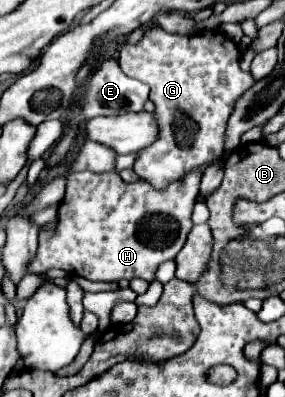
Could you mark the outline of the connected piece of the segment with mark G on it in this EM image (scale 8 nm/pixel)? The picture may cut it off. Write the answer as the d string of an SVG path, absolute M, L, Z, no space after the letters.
M156 27L156 31L146 33L138 45L120 49L118 63L124 75L150 87L150 101L154 103L152 115L160 127L160 135L156 143L136 153L138 157L132 169L156 189L182 179L188 171L222 155L232 105L254 83L252 75L244 73L238 65L241 58L238 45L225 35L218 30L178 35Z

